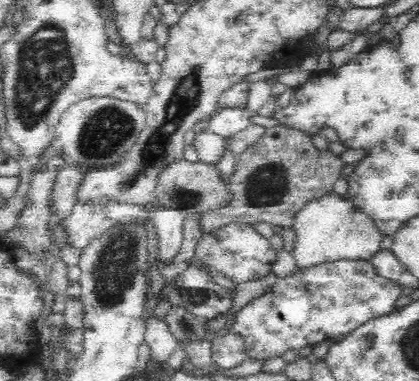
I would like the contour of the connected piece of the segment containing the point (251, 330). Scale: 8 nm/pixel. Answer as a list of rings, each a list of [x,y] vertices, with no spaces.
[[[326,261],[276,279],[264,296],[252,300],[235,317],[233,329],[245,341],[247,358],[281,357],[288,350],[334,342],[366,321],[390,314],[402,289],[397,282],[380,276],[370,261]]]

